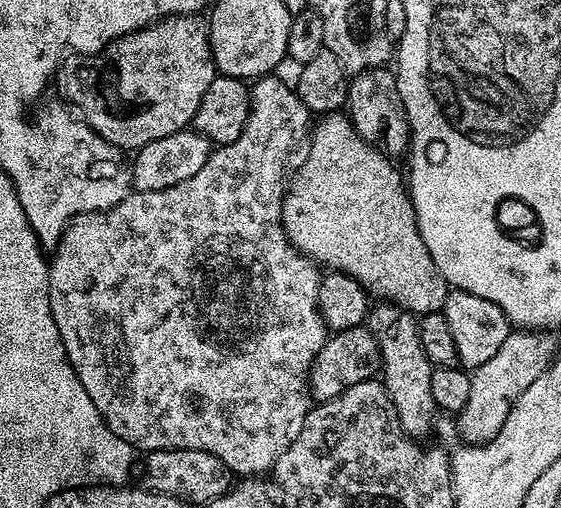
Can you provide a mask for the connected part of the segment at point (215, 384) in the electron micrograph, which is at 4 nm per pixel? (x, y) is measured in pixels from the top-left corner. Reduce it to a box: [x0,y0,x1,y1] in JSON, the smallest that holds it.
[48,73,327,477]

